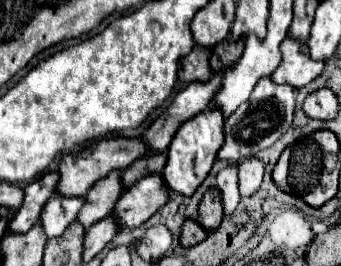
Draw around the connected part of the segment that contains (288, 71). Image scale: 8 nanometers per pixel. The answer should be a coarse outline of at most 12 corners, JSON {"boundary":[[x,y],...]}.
{"boundary":[[283,40],[275,84],[307,86],[325,68],[307,56],[307,44]]}

